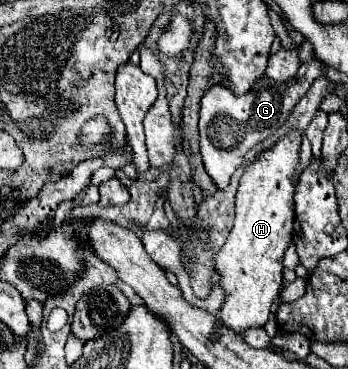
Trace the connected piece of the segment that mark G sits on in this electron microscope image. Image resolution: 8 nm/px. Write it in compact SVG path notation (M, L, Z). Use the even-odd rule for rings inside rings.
M313 57L303 63L295 79L275 83L269 77L257 79L243 95L235 95L221 85L213 85L201 99L199 111L199 143L203 165L217 187L227 187L235 169L243 163L243 155L259 141L271 137L289 117L293 105L307 93L311 83L323 75L325 63Z

